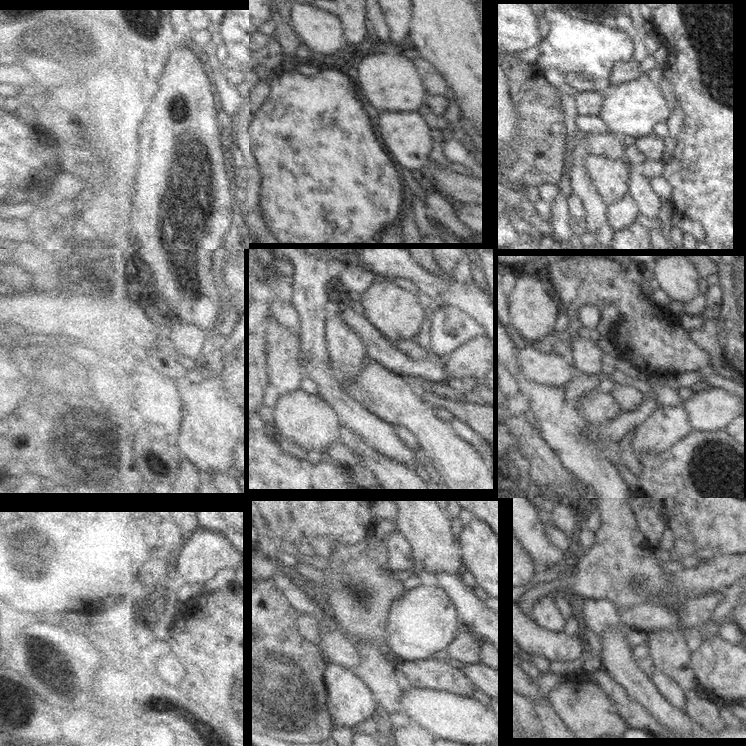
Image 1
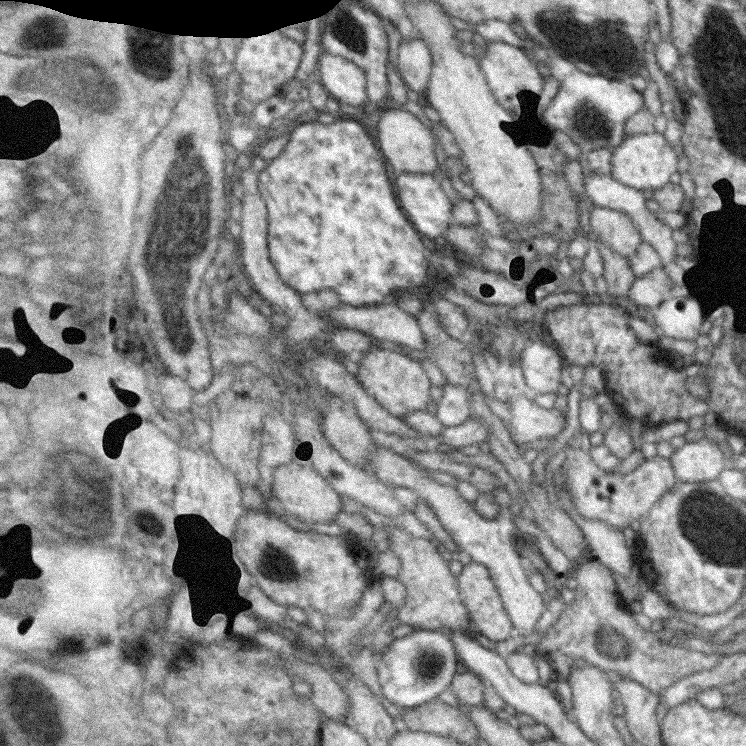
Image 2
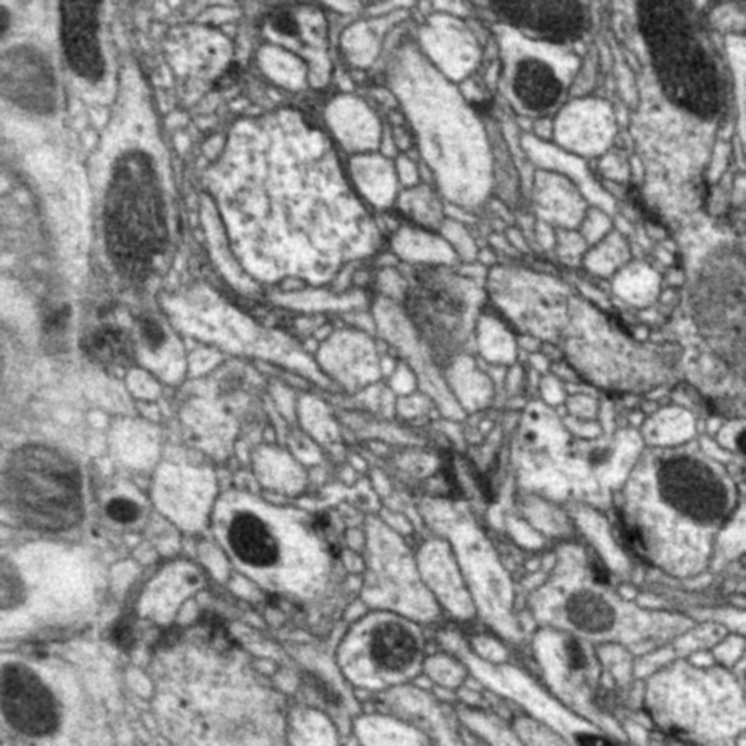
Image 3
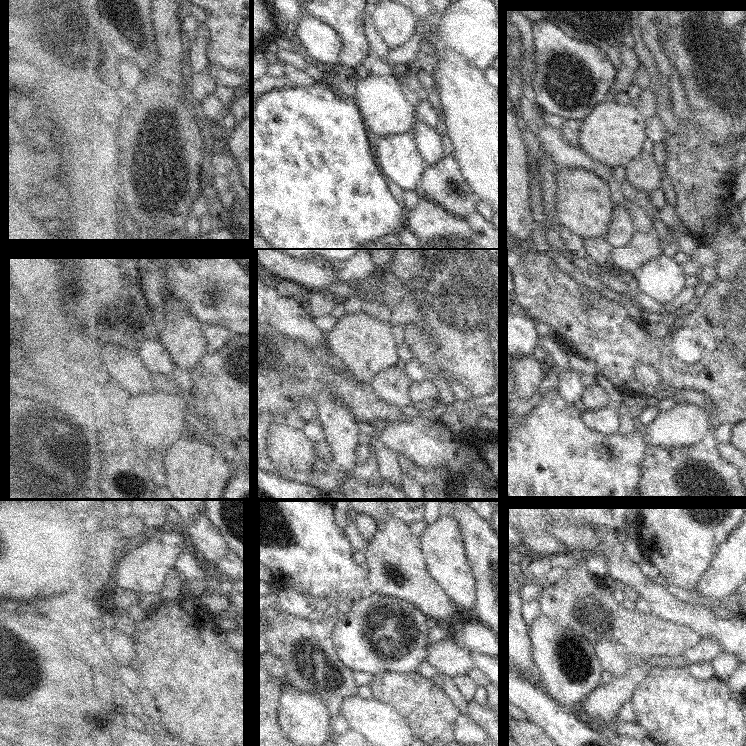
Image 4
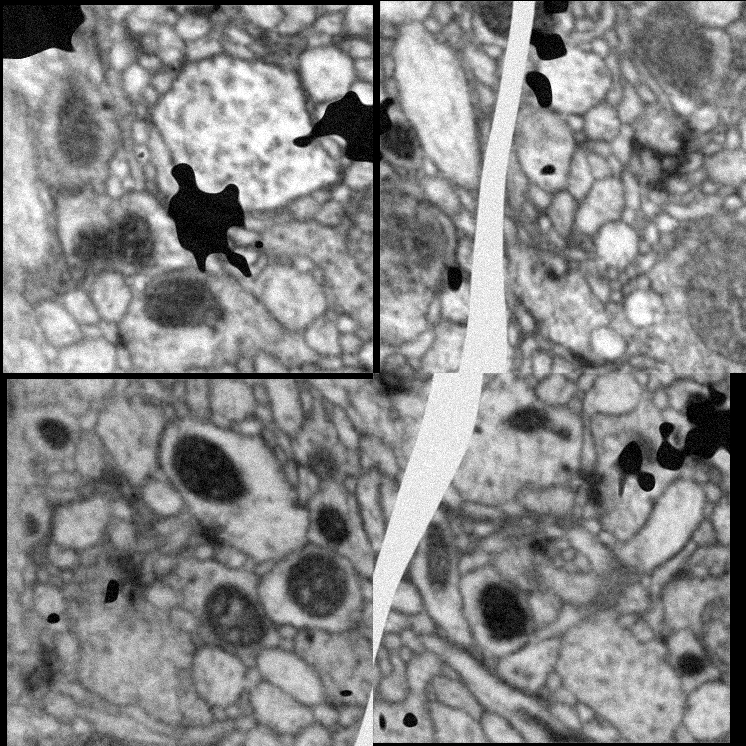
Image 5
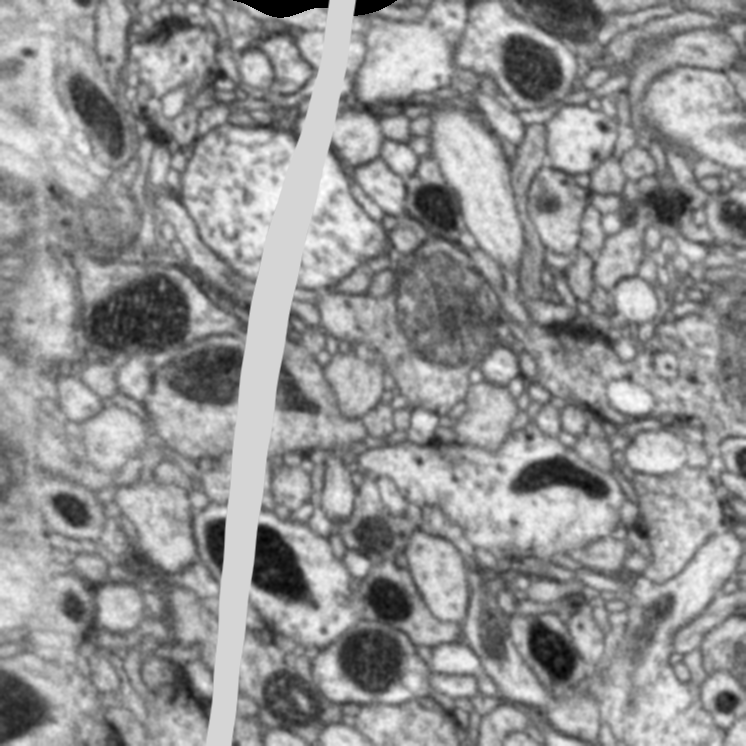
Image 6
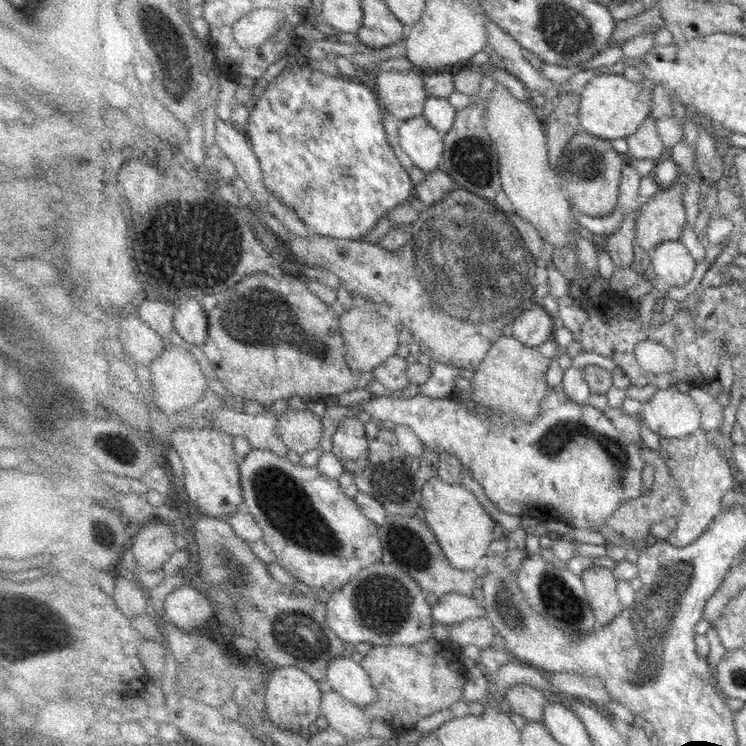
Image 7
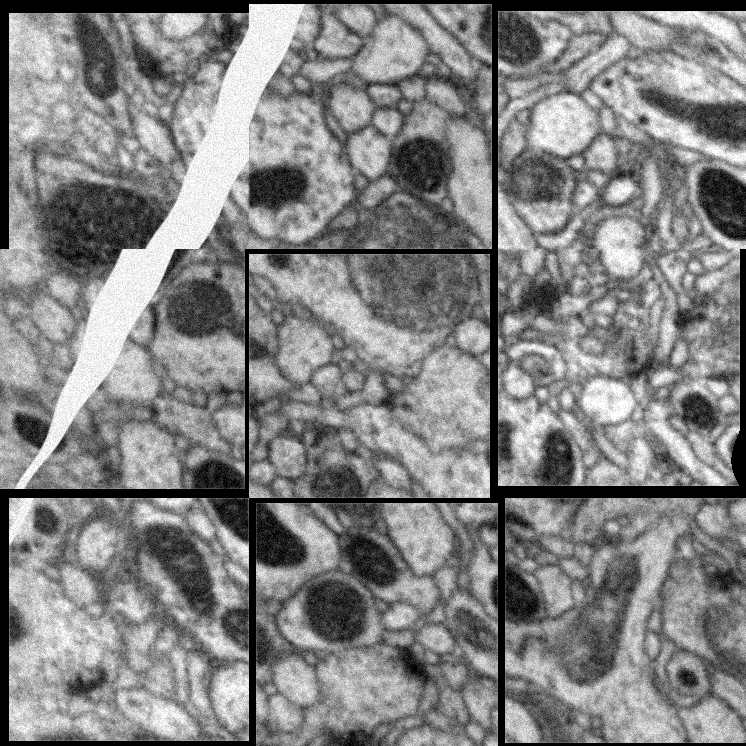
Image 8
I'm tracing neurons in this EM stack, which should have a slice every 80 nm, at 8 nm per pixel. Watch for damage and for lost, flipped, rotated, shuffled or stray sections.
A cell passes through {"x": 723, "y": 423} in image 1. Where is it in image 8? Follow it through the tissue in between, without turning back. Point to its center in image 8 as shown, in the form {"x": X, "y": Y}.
{"x": 606, "y": 402}

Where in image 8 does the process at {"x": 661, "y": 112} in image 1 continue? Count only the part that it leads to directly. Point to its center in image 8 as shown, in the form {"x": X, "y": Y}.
{"x": 563, "y": 126}

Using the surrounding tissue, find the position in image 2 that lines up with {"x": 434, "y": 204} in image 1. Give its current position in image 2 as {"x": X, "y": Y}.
{"x": 452, "y": 273}

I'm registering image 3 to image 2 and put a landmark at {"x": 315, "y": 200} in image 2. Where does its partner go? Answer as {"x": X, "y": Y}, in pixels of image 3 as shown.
{"x": 265, "y": 194}

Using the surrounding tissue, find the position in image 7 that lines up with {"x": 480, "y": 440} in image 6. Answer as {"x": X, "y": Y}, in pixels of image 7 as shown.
{"x": 506, "y": 396}

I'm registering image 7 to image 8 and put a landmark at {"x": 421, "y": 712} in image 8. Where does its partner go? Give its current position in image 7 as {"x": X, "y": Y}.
{"x": 467, "y": 705}

